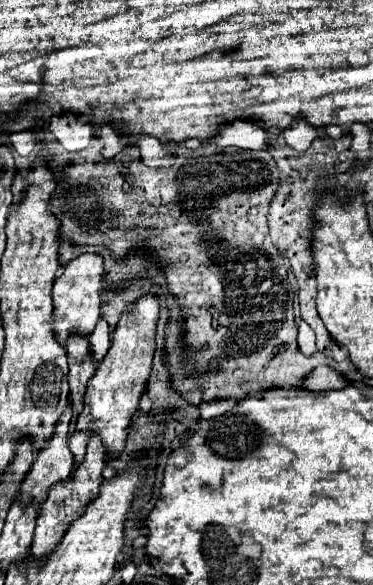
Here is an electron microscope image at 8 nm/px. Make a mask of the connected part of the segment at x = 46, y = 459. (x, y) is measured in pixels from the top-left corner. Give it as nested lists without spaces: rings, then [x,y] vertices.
[[[68,406],[56,426],[52,440],[48,440],[48,446],[36,454],[32,470],[26,474],[20,488],[22,506],[32,504],[32,500],[36,506],[40,506],[44,502],[44,496],[48,496],[48,488],[52,488],[52,484],[68,480],[74,468],[74,456],[68,448],[70,418],[72,418],[72,408]]]

